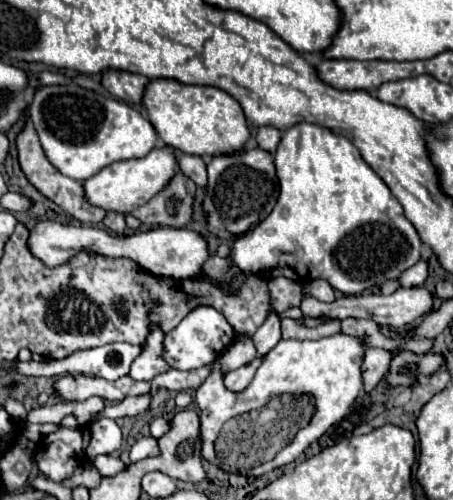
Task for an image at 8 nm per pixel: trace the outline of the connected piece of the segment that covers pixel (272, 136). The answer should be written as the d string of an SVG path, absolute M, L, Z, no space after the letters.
M266 125L266 127L260 127L258 129L258 135L256 135L256 141L258 141L258 145L262 147L262 149L266 149L266 151L270 151L272 155L276 153L276 147L278 147L278 143L280 143L280 131L276 129L276 127L270 127L270 125Z

